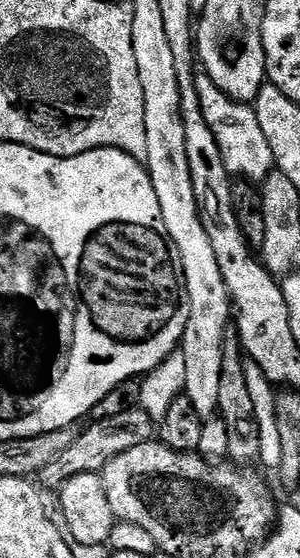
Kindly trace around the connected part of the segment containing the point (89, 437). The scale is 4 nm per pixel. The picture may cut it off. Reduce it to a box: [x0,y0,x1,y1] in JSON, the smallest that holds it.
[38,407,154,490]

